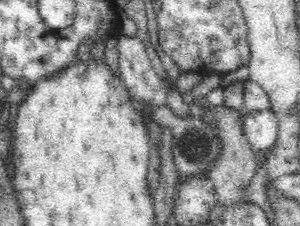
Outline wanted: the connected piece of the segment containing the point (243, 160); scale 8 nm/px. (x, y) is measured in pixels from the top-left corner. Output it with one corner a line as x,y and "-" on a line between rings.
225,106
217,107
217,122
219,122
220,130
218,137
222,148
215,164
208,170
208,179
212,183
217,206
230,206
230,204
248,203
246,199
246,188
252,184
254,176
257,172
257,156
259,155
250,143
246,140
241,129
241,112
230,110

